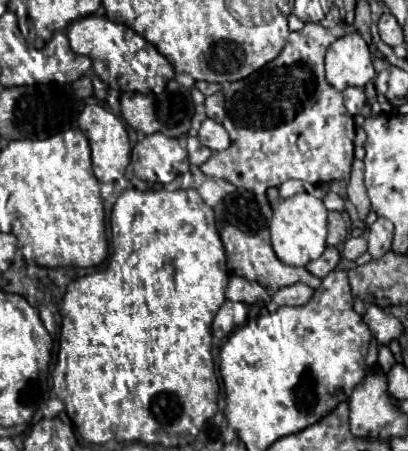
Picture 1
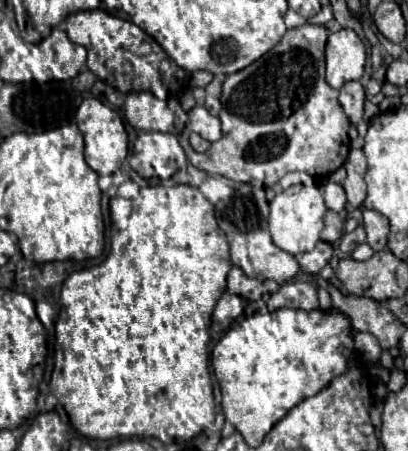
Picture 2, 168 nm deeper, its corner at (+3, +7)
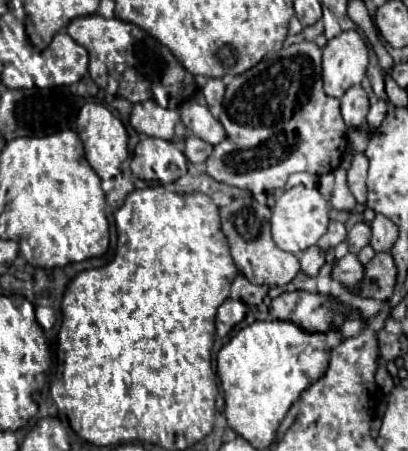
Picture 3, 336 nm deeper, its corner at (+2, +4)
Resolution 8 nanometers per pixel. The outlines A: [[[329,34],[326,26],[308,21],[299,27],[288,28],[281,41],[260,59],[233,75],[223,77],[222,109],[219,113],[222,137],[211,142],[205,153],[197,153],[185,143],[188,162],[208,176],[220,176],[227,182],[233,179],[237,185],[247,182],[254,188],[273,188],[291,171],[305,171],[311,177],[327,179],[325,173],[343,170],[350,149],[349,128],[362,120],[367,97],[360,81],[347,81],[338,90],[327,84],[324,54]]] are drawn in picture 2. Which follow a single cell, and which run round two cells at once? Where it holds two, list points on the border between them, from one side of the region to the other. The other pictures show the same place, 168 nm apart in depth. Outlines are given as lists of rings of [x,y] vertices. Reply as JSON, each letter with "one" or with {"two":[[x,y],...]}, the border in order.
{"A":{"two":[[338,90],[338,102],[345,116],[352,124]]}}

